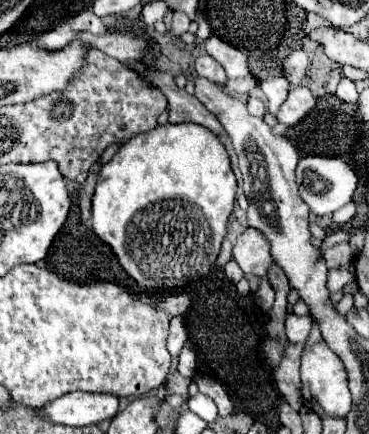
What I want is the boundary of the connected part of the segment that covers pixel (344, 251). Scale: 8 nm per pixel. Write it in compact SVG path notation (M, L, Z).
M341 243L337 247L331 247L331 249L325 249L325 261L327 261L327 267L329 269L335 269L335 267L341 267L341 265L349 265L351 259L353 259L353 251L349 247L349 243Z

